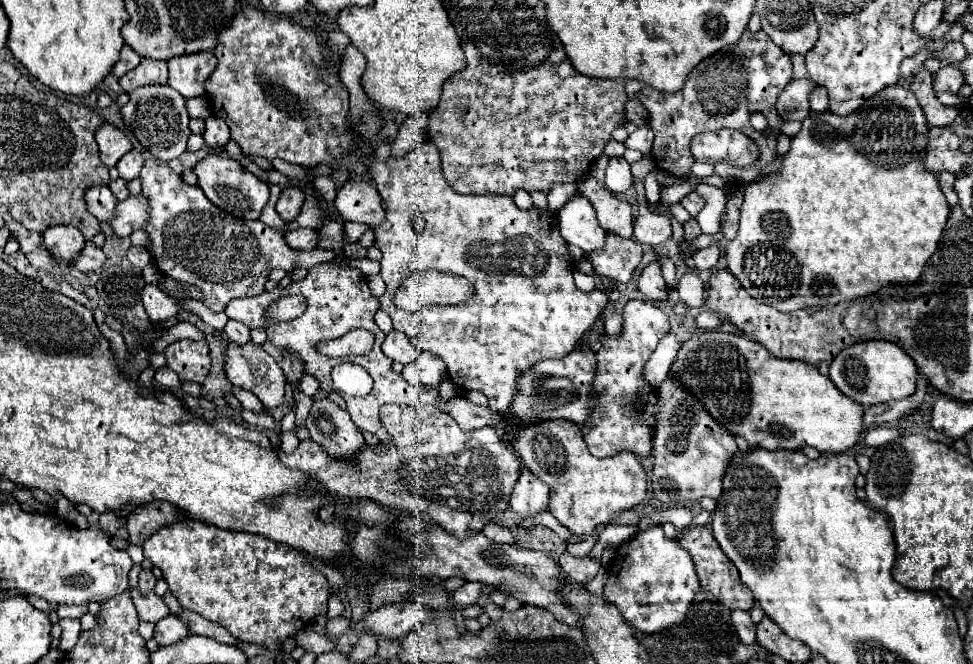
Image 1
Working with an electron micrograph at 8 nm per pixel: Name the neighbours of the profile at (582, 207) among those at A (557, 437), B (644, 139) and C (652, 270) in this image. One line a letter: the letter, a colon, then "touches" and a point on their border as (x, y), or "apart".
A: apart
B: apart
C: apart

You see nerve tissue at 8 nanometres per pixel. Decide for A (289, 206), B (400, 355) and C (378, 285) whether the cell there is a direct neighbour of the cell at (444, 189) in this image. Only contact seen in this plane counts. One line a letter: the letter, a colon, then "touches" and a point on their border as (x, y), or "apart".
A: apart
B: touches (408, 338)
C: touches (384, 283)

